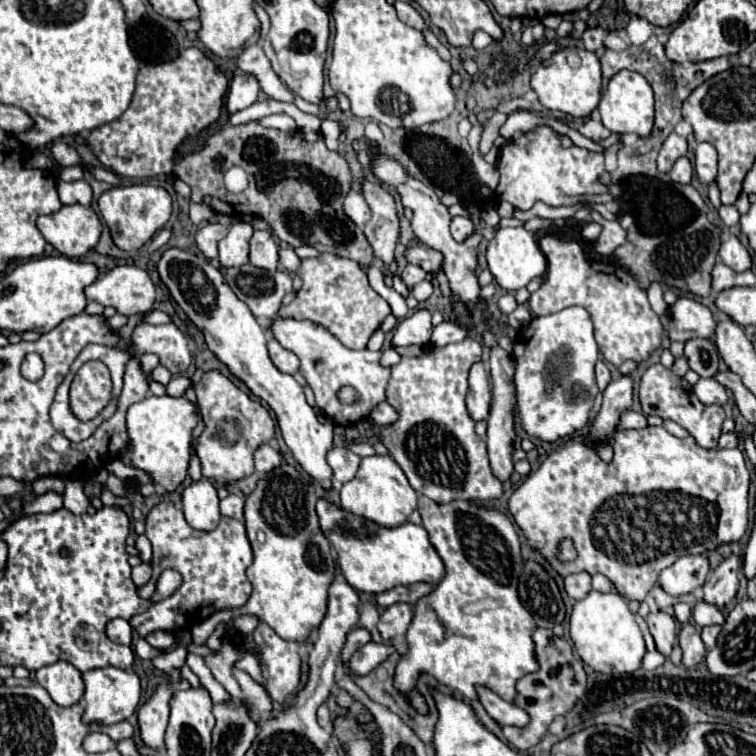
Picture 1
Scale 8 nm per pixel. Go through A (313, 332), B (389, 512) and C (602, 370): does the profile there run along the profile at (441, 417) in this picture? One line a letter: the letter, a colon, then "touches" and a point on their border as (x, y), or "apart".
A: touches (387, 384)
B: touches (404, 474)
C: apart

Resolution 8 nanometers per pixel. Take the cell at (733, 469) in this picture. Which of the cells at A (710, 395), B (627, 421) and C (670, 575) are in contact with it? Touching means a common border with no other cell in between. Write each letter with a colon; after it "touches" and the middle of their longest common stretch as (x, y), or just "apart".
A: apart
B: touches (630, 429)
C: touches (675, 561)

